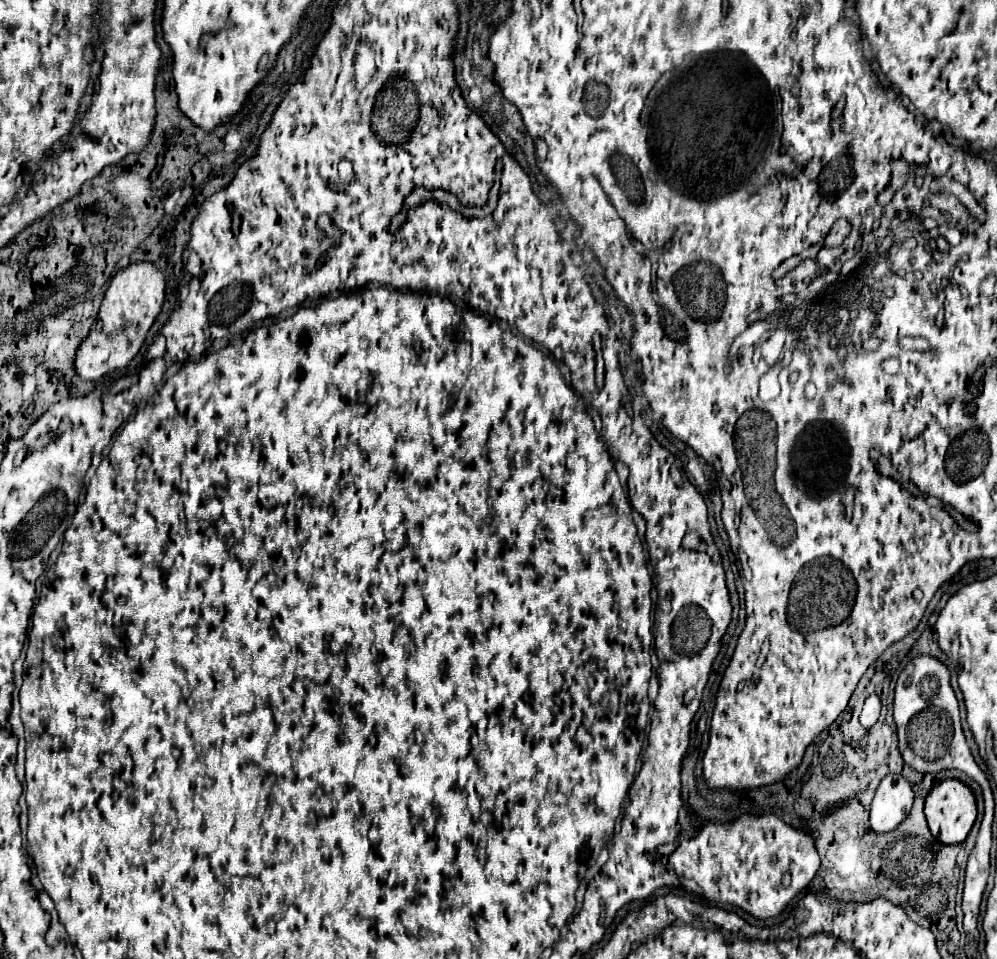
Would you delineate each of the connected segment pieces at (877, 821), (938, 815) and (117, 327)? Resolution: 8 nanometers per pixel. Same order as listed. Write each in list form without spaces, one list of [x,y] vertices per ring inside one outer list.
[[[888,774],[880,782],[876,796],[872,800],[870,808],[872,830],[876,834],[886,834],[898,828],[906,820],[912,808],[912,800],[914,792],[910,784],[900,774]]]
[[[942,780],[926,796],[924,814],[928,820],[930,832],[936,840],[940,840],[942,844],[960,844],[968,836],[968,832],[976,820],[976,800],[974,800],[972,790],[964,782]]]
[[[150,262],[130,264],[124,270],[120,270],[106,290],[106,296],[102,300],[102,306],[98,310],[90,334],[84,338],[84,342],[76,352],[74,358],[76,378],[98,382],[106,374],[124,370],[138,354],[150,326],[154,324],[154,318],[162,308],[164,290],[166,280]]]

